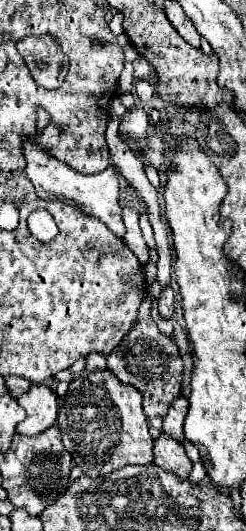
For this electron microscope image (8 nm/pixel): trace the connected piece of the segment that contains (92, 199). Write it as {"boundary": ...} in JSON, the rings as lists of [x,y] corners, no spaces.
{"boundary":[[[33,142],[25,144],[25,158],[27,158],[25,172],[29,180],[33,182],[35,192],[41,200],[61,200],[61,202],[75,204],[87,216],[99,218],[115,236],[119,238],[125,236],[125,226],[123,226],[121,206],[119,206],[119,178],[112,159],[108,167],[99,174],[79,174],[73,168],[67,168],[67,164],[49,156],[45,150],[41,150]]]}

